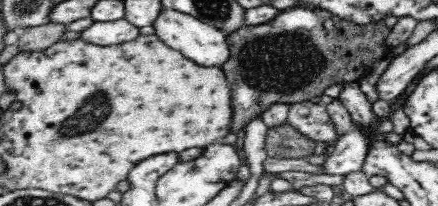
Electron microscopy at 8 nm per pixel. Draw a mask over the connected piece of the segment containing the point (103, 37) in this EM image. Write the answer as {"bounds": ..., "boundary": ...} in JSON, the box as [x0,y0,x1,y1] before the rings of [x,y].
{"bounds":[79,18,139,47],"boundary":[[[125,18],[117,21],[93,22],[87,29],[79,32],[79,40],[99,47],[110,47],[128,43],[139,35],[139,28],[131,25]]]}

